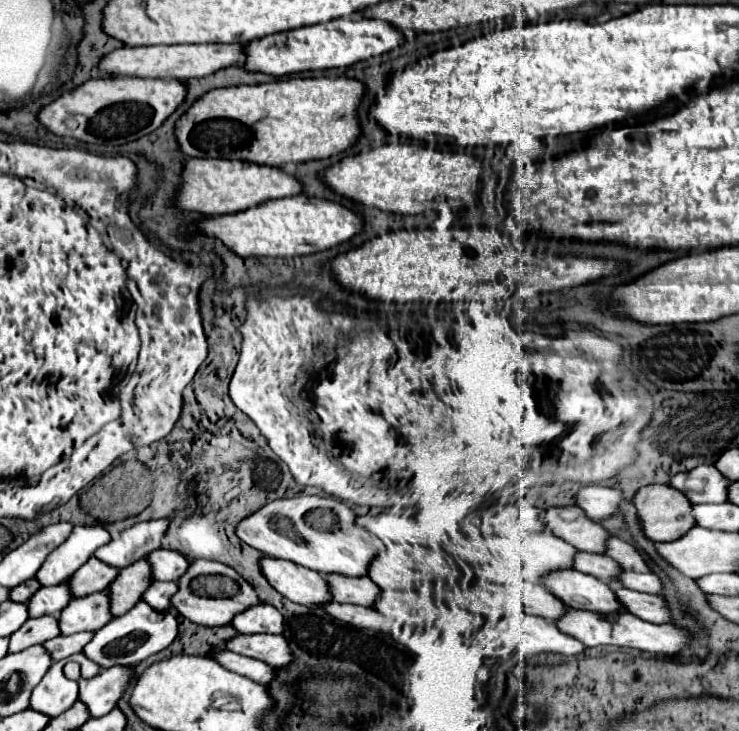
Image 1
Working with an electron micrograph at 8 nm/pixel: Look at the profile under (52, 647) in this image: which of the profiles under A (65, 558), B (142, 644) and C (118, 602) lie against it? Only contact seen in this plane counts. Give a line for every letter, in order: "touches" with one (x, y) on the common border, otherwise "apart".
A: apart
B: touches (88, 642)
C: apart

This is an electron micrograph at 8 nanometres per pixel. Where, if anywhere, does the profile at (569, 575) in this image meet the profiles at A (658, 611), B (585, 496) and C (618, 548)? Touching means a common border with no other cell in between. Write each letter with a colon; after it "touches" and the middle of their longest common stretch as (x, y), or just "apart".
A: touches (616, 599)
B: apart
C: apart

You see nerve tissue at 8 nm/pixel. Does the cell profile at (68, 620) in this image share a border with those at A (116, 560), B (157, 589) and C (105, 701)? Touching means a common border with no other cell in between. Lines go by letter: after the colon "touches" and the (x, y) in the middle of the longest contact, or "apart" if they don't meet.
A: apart
B: apart
C: apart

